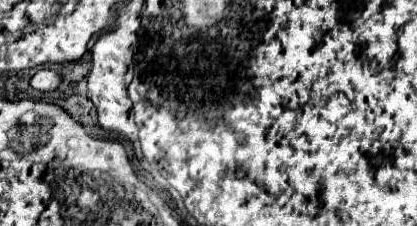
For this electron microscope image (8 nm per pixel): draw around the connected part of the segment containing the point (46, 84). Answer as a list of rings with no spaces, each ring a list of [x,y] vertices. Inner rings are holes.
[[[41,69],[41,71],[37,71],[33,77],[31,77],[31,81],[29,81],[29,85],[33,87],[33,89],[37,89],[37,91],[55,91],[57,89],[57,85],[59,85],[59,75],[55,73],[55,71],[49,71],[49,69]]]

